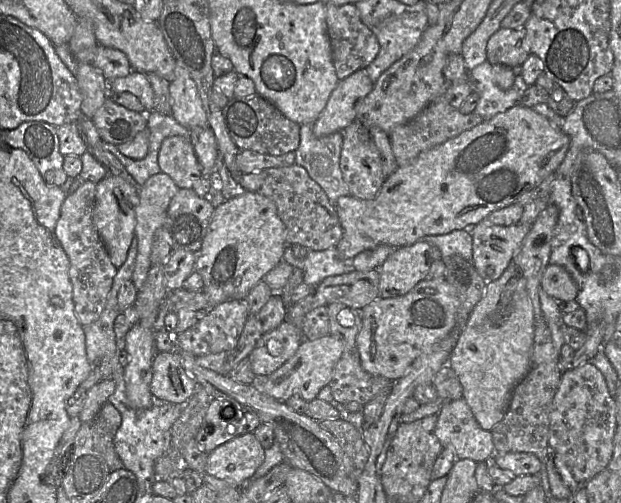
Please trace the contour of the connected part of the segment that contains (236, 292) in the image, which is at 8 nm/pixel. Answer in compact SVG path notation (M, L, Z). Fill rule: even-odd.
M251 191L225 200L213 213L201 250L198 252L195 271L204 282L203 292L212 308L224 301L245 299L250 290L283 261L287 243L287 229L278 216L277 207L270 198Z

